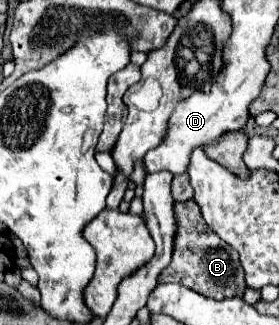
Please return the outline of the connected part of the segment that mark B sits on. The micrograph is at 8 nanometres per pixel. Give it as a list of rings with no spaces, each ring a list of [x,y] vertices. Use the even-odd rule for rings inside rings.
[[[196,201],[174,203],[176,215],[176,237],[174,237],[174,253],[168,267],[160,273],[158,283],[180,283],[198,291],[204,297],[212,299],[226,299],[226,297],[242,297],[246,283],[244,271],[238,261],[238,253],[224,243],[202,219],[200,207]]]

